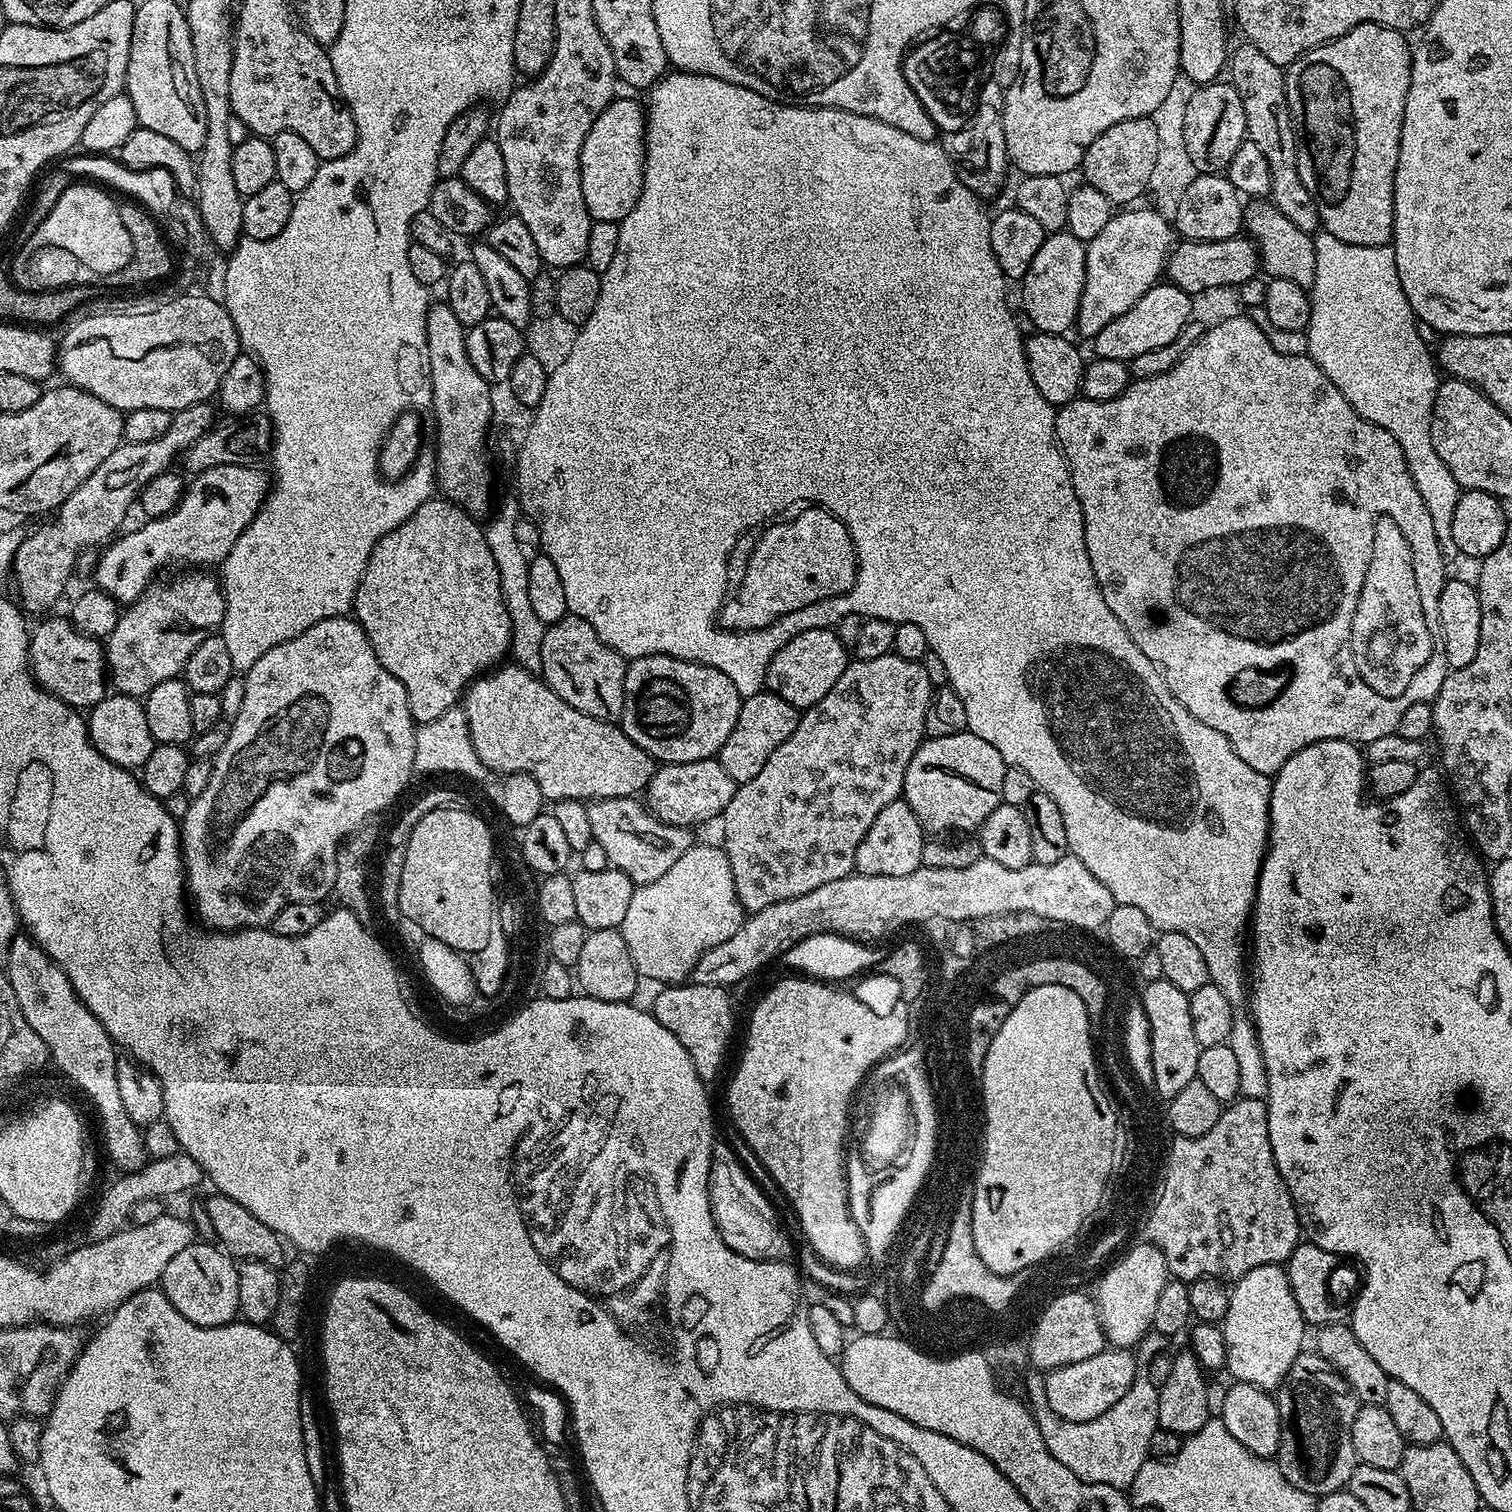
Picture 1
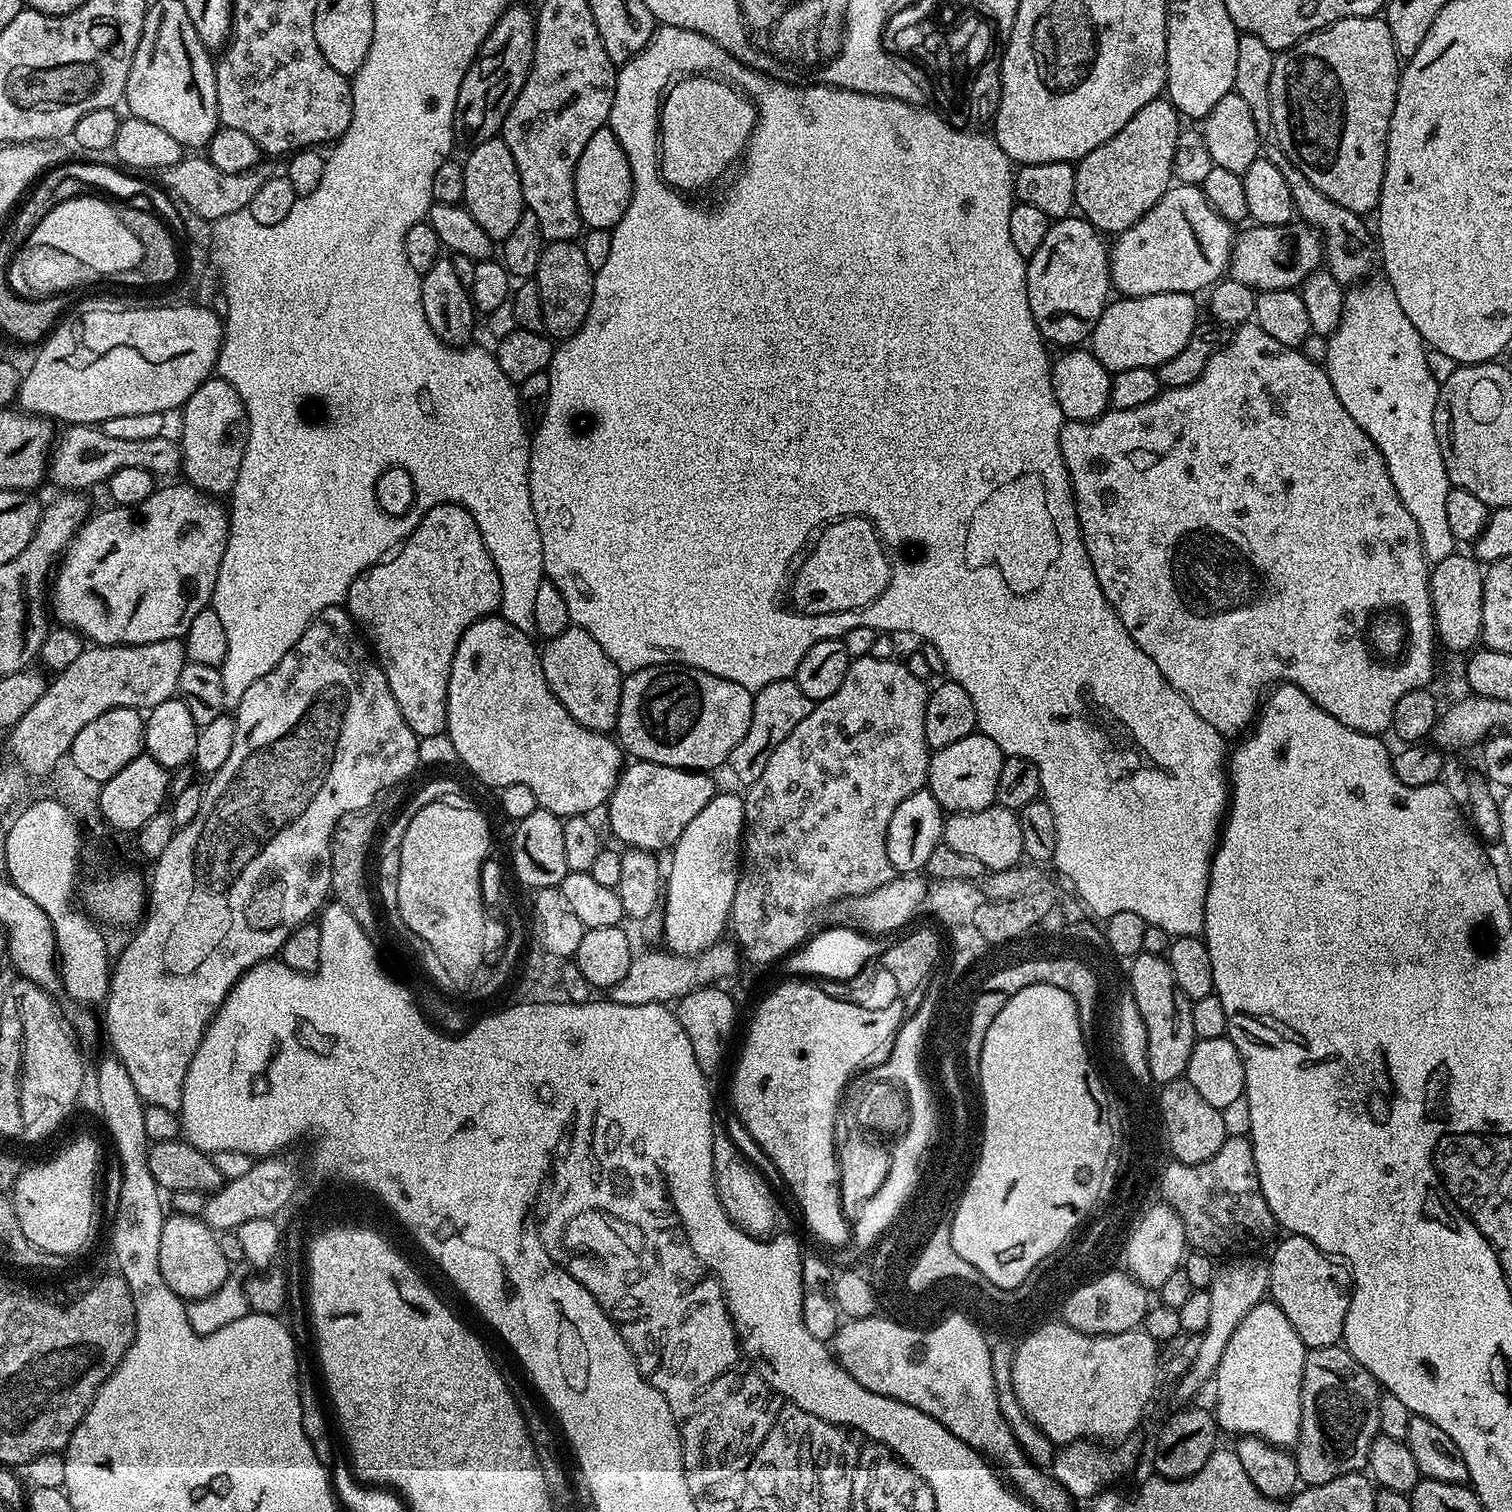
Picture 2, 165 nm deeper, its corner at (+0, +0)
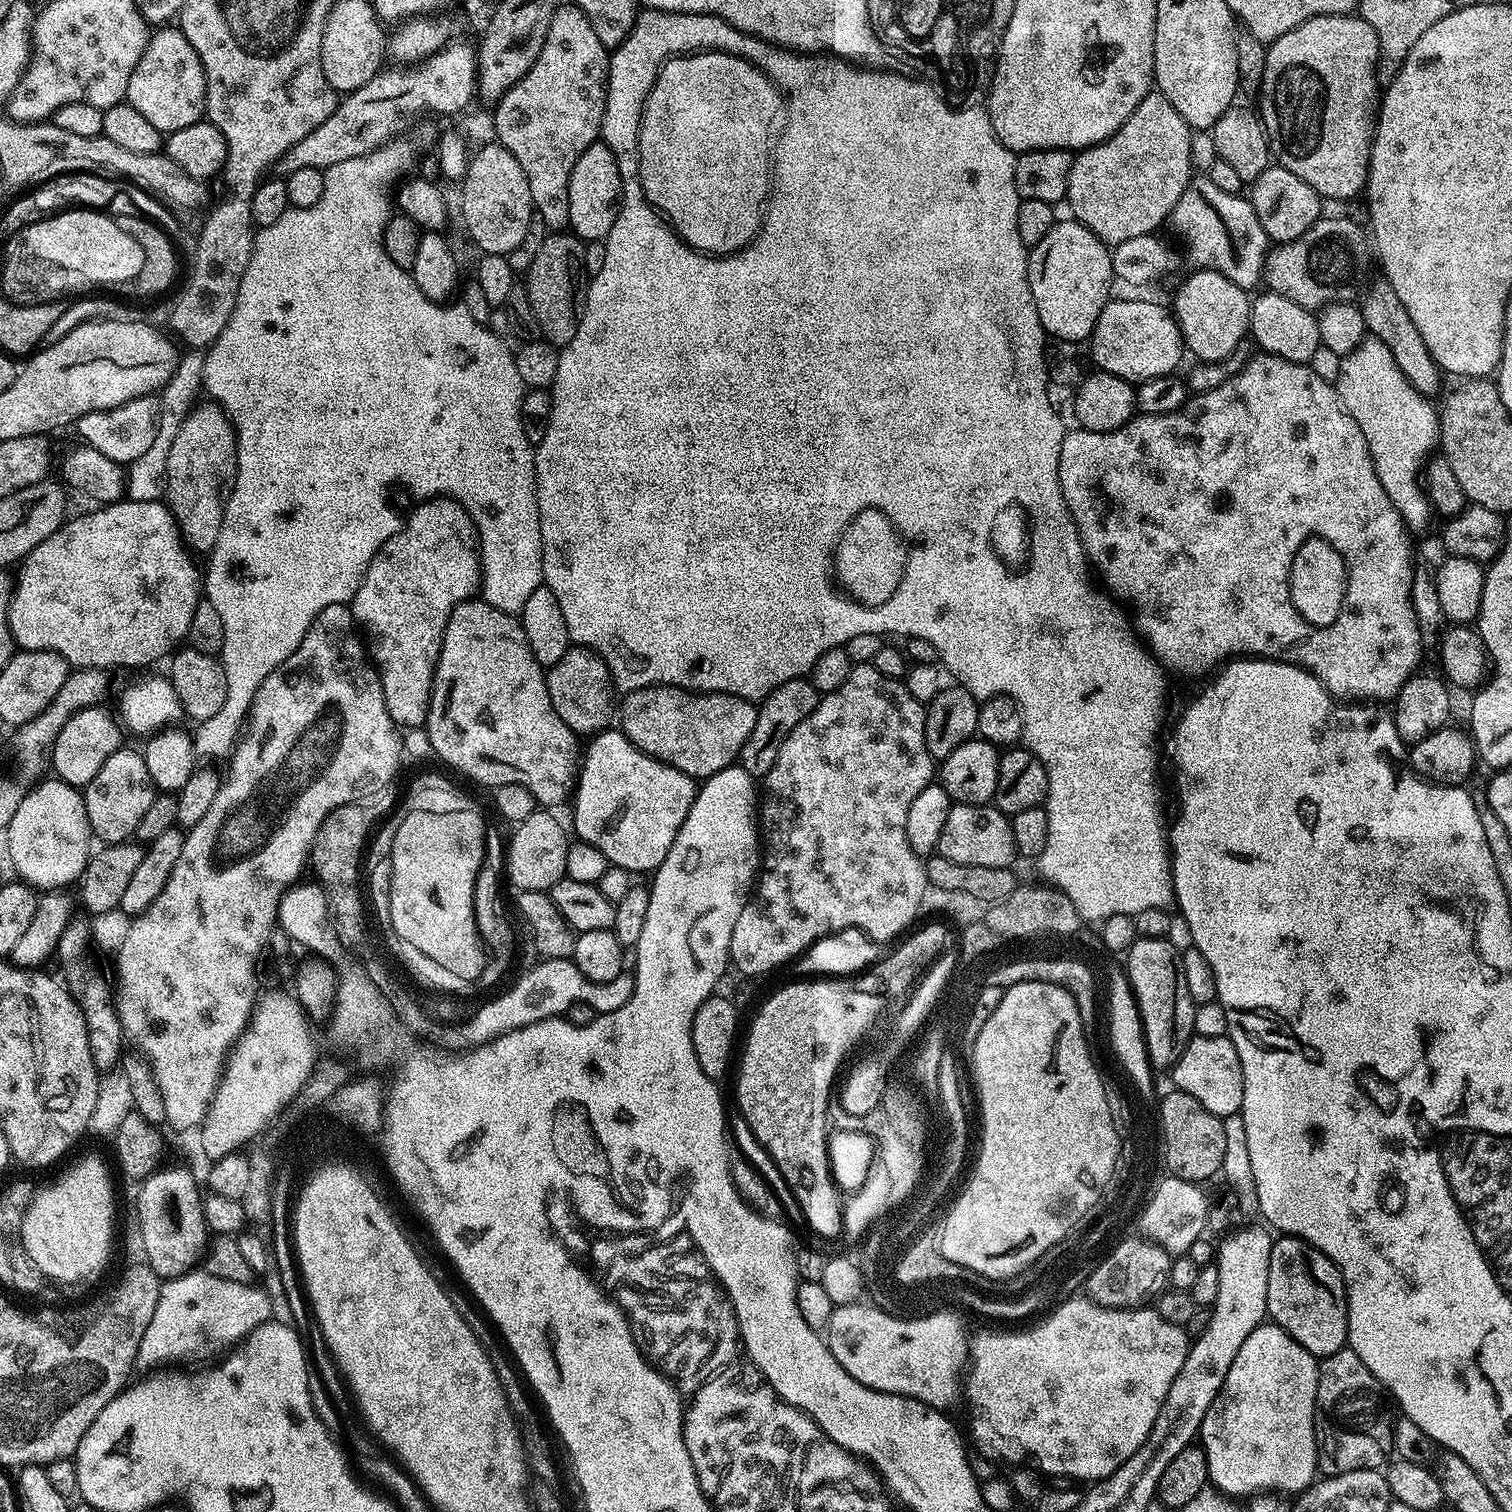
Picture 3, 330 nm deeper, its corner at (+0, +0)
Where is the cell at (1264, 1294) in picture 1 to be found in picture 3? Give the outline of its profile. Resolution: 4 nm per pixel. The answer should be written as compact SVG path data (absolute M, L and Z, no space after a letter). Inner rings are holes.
M1271 1322L1255 1328L1242 1342L1230 1365L1230 1374L1218 1390L1218 1398L1206 1410L1198 1437L1206 1454L1211 1487L1228 1498L1255 1497L1257 1494L1299 1494L1317 1479L1316 1391L1318 1390L1317 1357L1311 1356L1290 1334Z

